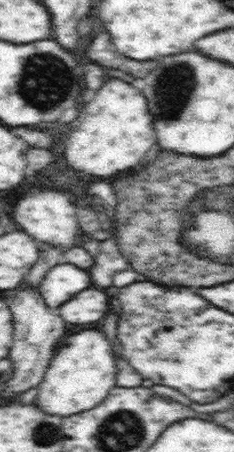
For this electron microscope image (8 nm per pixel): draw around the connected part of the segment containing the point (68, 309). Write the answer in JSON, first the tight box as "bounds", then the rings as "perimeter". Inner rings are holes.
{"bounds":[56,287,110,325],"perimeter":[[[90,287],[64,302],[56,312],[66,323],[84,325],[96,323],[98,319],[103,321],[110,308],[108,296],[95,287]]]}

